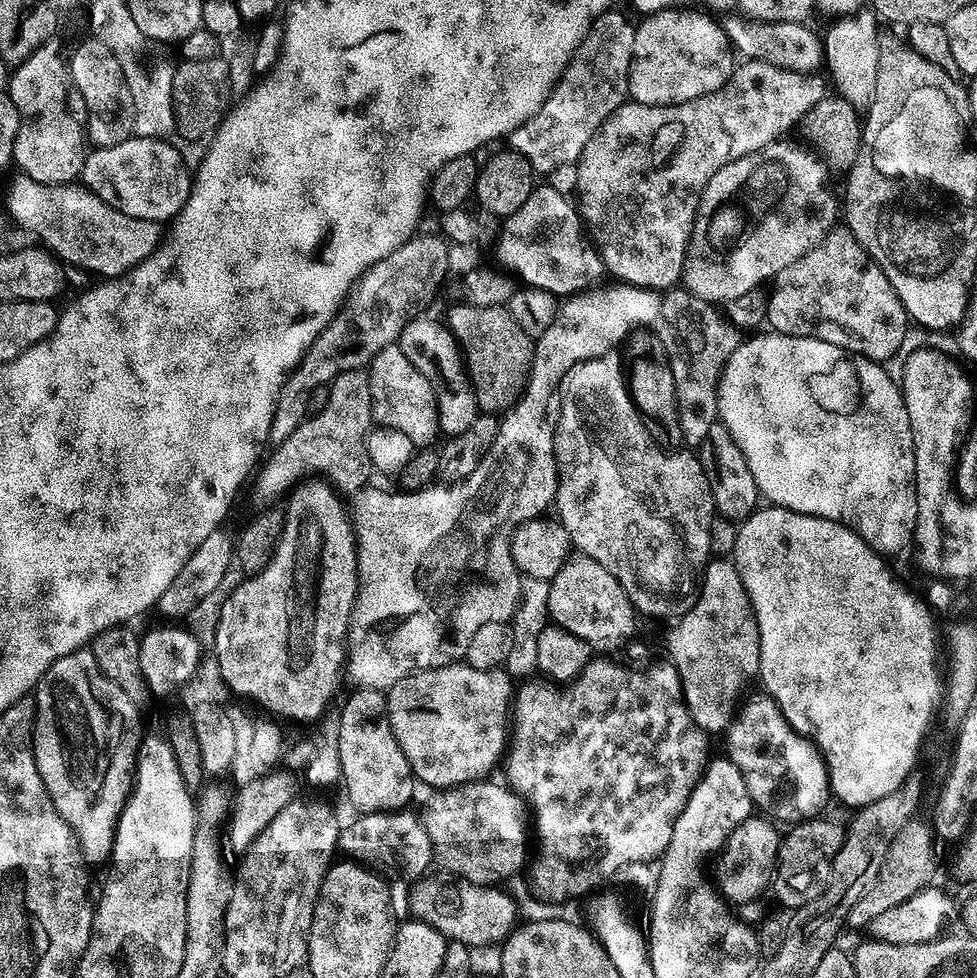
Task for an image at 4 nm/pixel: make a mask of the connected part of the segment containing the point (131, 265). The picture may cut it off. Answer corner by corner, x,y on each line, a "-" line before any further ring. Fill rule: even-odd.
16,174
8,190
8,212
19,227
33,231
57,261
93,272
96,278
121,278
156,255
161,247
161,225
146,218
130,218
114,210
79,183
42,184
-
50,247
50,248
49,248
-
65,260
65,261
64,261

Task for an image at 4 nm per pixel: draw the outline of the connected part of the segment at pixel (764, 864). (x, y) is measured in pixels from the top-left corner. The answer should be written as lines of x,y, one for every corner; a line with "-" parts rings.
753,815
745,824
739,824
734,834
728,836
728,842
719,853
720,873
717,874
715,883
718,891
725,901
733,905
751,905
761,899
760,891
769,883
773,883
776,875
776,858
780,854
781,833
776,833
775,828
763,815

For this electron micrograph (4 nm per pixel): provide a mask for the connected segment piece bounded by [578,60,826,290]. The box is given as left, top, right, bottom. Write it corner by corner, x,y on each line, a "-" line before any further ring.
744,60
733,71
731,79
723,84
716,92
706,94
702,98
694,98
688,104
667,104
666,106
650,106
649,104
637,104
626,102
619,112
610,119
604,128
597,132
596,137
588,144
578,161
580,173
580,187
578,189
578,211
583,227
590,237
595,249
600,253
600,259
604,261
605,269
617,277
617,281
631,284
634,288
651,288
653,290
667,290
677,287
684,275
684,266
688,259
688,249
692,242
692,233
697,231
698,217
700,215
700,199
702,198
710,178
722,170
730,162
734,162
743,156
749,156
755,152
761,152
773,142
781,139
791,130
795,124
799,125
808,112
814,110
826,98
824,92
825,77
816,72
791,72
782,70
778,66
770,66
766,62
757,60

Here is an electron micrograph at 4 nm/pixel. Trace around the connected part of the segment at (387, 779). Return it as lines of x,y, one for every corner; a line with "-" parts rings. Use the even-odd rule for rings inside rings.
357,687
348,696
340,710
340,724
335,725
338,738
338,753
342,764
342,787
348,791
348,800
360,814
370,812
399,812
407,809
412,795
418,789
418,781
412,774
412,767
394,734
394,726
388,713
388,698
381,689

